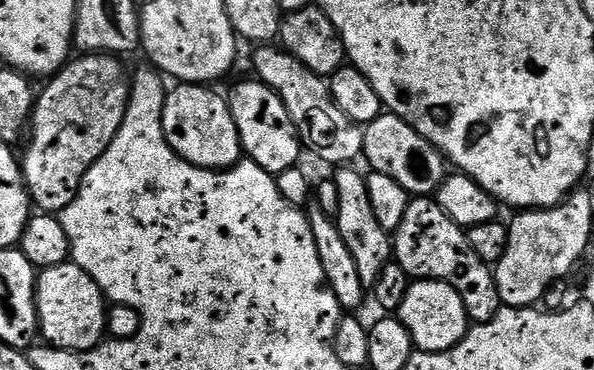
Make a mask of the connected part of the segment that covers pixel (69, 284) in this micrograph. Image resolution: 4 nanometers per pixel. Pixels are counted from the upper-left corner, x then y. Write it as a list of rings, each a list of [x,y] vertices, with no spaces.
[[[73,263],[49,267],[38,274],[35,306],[39,312],[39,331],[48,346],[84,353],[96,349],[104,340],[109,302],[95,280]]]

